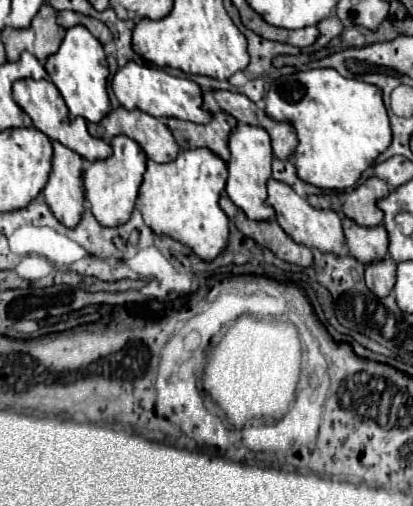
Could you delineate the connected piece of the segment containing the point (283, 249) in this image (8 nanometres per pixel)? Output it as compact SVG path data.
M222 194L220 198L220 208L226 212L226 216L234 222L234 226L238 226L238 230L252 238L254 242L258 242L260 246L272 250L278 258L308 268L312 264L312 250L296 244L280 226L276 220L268 220L268 222L250 222L242 210L238 210L230 198L226 198L226 194Z

